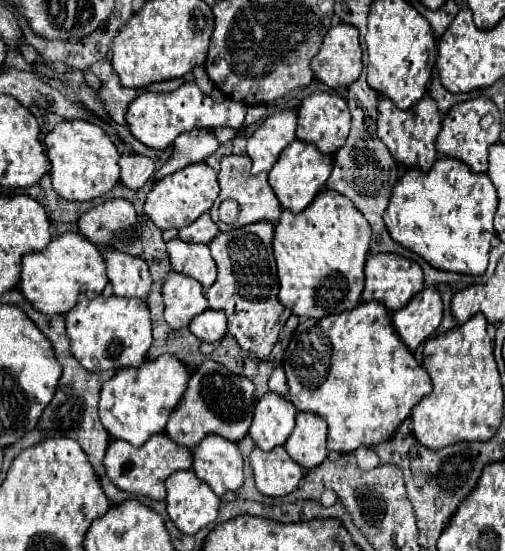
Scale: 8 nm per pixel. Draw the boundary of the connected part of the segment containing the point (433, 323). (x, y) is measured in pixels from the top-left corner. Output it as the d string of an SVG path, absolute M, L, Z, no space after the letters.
M425 287L401 311L393 313L393 325L409 351L415 351L425 339L435 333L441 317L441 295L435 287Z

